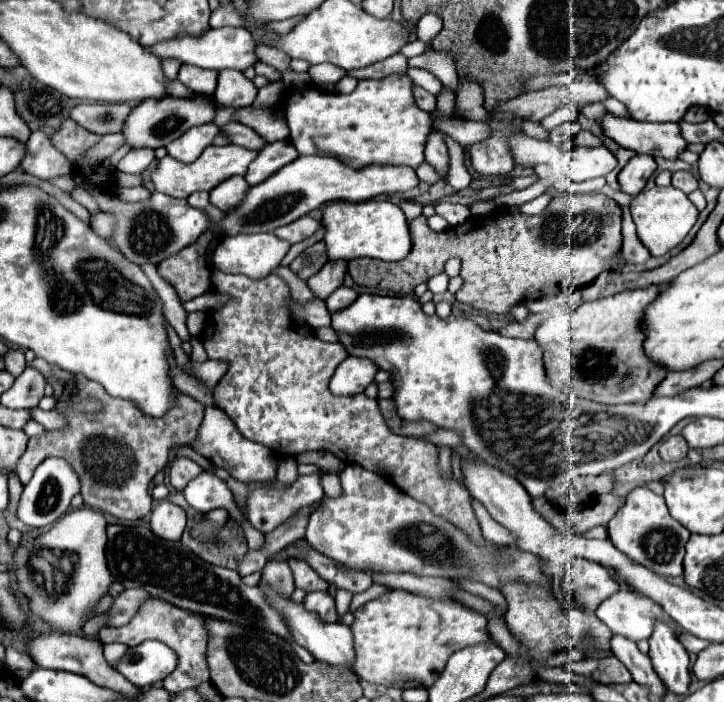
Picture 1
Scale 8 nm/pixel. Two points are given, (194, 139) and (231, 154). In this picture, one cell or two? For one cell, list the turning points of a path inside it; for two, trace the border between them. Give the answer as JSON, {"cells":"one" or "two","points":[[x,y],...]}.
{"cells":"two","points":[[168,155],[182,163],[193,163],[200,157],[206,147],[213,145]]}

